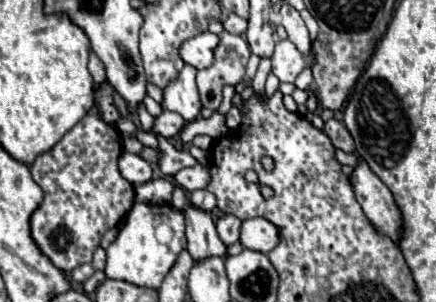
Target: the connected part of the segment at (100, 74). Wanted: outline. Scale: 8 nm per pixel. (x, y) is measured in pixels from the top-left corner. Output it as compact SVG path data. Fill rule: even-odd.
M94 51L90 53L90 65L88 65L88 69L90 69L92 77L94 77L94 85L96 85L96 87L98 87L102 81L106 81L104 65L102 65L102 61L96 57L96 53L94 53Z

